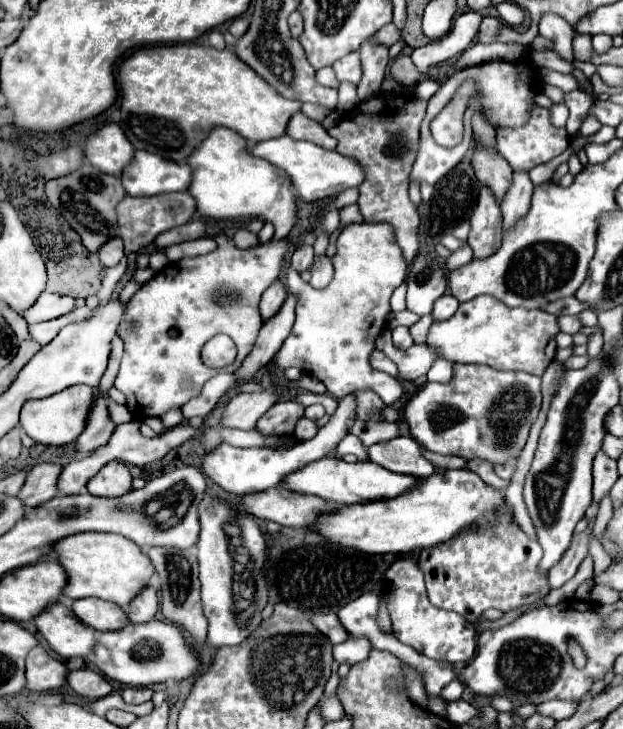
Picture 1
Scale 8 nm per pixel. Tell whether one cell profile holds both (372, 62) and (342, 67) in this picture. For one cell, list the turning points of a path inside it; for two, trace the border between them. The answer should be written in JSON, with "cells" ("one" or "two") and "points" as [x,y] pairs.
{"cells":"two","points":[[356,84],[359,84],[362,79],[362,63],[360,53],[358,51]]}

